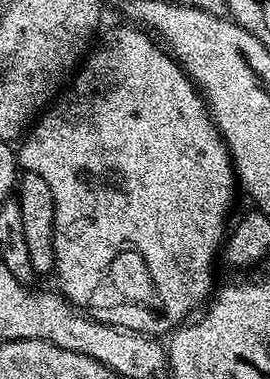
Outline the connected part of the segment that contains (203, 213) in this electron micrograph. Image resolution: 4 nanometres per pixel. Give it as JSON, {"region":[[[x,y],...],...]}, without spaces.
{"region":[[[133,24],[121,25],[115,30],[108,31],[103,36],[102,43],[98,47],[95,45],[89,51],[90,59],[88,54],[85,61],[77,67],[73,77],[69,79],[65,89],[51,101],[37,121],[29,127],[28,133],[21,139],[22,147],[20,145],[17,147],[16,157],[25,173],[43,178],[52,192],[54,205],[52,274],[53,277],[58,277],[57,293],[61,294],[71,306],[89,314],[97,322],[119,326],[121,330],[134,330],[137,334],[166,336],[185,319],[182,318],[185,314],[192,313],[198,305],[201,307],[215,289],[214,257],[217,254],[219,257],[228,233],[230,205],[234,202],[234,186],[236,190],[236,171],[230,150],[210,116],[210,107],[198,93],[194,81],[182,71],[181,66],[145,29]]]}

